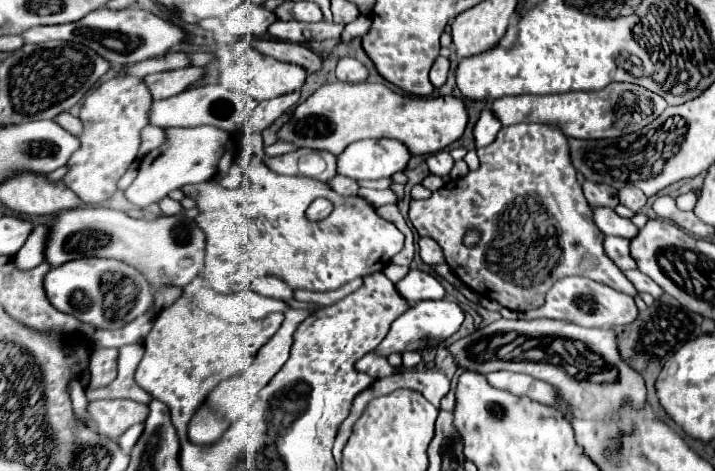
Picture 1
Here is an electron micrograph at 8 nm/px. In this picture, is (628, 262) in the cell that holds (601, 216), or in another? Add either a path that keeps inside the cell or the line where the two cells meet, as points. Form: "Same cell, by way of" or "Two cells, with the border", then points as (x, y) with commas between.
Two cells, with the border (604, 236), (610, 235), (624, 237), (625, 239), (630, 240)

